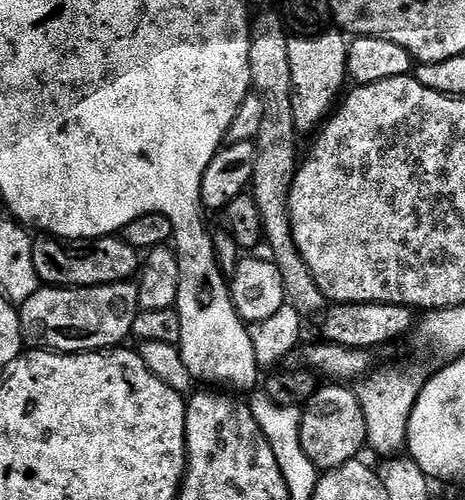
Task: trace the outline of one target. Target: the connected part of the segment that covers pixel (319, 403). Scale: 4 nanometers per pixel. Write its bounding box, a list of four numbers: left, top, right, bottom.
[301,384,368,472]

